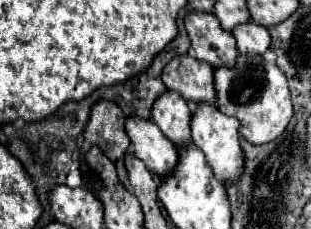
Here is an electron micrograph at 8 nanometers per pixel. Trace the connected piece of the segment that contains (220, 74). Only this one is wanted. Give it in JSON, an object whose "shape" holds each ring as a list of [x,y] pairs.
{"shape":[[[240,54],[236,56],[236,66],[232,68],[214,68],[216,80],[216,106],[226,116],[240,120],[240,134],[250,144],[266,144],[278,138],[292,118],[292,102],[288,92],[288,82],[284,72],[258,54]]]}

